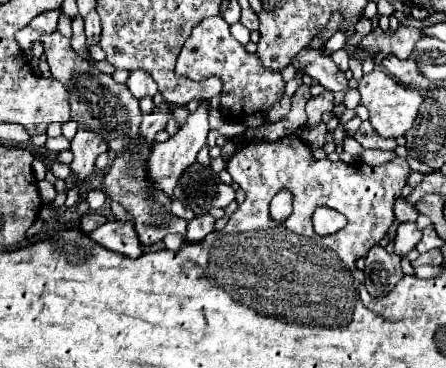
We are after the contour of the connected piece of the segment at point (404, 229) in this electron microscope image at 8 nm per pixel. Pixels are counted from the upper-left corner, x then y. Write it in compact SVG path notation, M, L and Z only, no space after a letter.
M406 222L398 226L396 238L394 238L394 254L406 256L420 240L420 230L416 228L414 222Z

